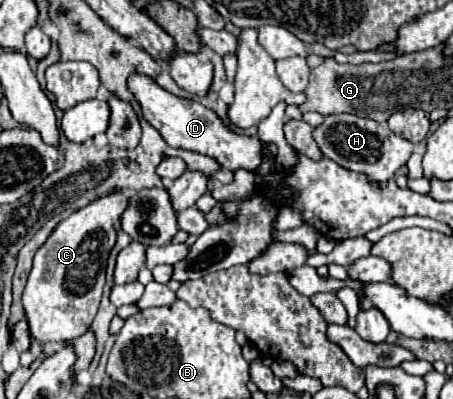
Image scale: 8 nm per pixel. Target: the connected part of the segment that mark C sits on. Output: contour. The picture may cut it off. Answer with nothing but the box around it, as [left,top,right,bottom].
[23,192,127,348]

